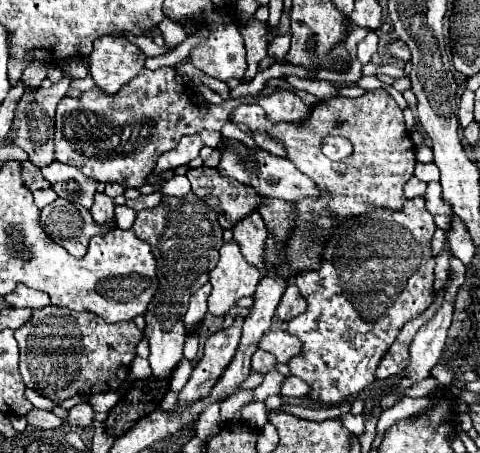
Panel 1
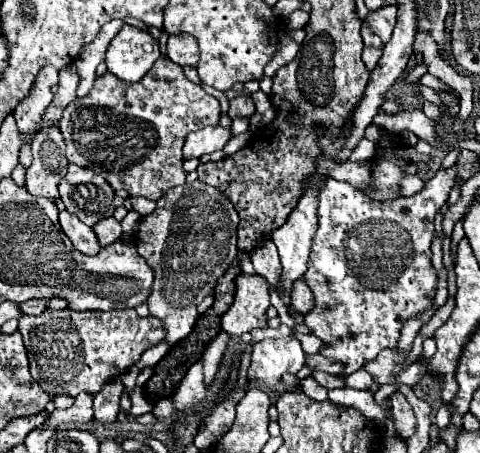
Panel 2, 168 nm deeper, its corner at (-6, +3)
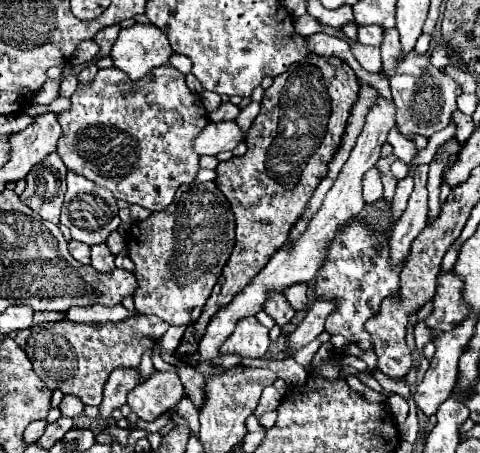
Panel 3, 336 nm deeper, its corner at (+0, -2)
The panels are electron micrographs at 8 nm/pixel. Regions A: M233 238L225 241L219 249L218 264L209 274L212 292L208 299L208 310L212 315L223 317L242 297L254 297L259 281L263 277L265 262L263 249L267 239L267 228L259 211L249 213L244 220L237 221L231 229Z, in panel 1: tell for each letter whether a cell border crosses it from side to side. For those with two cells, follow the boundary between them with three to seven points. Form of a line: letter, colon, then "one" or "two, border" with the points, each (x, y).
A: two, border (232, 238), (235, 240), (244, 258), (261, 271)

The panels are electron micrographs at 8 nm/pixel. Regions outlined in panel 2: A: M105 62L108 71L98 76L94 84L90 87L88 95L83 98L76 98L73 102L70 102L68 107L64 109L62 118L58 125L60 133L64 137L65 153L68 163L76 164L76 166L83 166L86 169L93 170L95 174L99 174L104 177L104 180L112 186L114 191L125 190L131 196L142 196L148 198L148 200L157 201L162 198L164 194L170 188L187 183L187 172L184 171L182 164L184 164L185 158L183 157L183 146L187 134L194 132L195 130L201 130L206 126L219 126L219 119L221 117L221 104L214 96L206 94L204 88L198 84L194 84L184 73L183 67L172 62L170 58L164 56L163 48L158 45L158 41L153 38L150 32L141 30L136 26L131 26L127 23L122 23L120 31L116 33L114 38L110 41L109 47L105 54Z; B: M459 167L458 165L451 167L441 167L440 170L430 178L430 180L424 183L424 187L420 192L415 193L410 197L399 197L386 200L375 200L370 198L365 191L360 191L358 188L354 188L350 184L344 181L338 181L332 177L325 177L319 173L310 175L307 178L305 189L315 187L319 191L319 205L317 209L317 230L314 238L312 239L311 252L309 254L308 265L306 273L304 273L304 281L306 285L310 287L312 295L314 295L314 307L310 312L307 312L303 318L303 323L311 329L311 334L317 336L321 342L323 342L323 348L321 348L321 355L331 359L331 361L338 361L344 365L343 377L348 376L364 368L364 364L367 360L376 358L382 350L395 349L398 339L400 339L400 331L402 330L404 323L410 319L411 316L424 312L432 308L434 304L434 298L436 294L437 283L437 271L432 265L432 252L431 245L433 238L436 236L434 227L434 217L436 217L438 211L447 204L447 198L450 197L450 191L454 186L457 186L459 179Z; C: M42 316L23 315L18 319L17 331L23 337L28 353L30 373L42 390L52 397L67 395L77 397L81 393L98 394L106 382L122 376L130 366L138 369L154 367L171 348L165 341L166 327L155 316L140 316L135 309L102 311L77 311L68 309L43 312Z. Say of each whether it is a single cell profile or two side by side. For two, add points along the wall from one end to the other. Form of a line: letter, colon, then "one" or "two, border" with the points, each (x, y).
A: two, border (163, 56), (137, 82), (126, 82), (108, 71)
B: one
C: two, border (164, 340), (162, 339), (148, 347), (141, 354), (135, 365)

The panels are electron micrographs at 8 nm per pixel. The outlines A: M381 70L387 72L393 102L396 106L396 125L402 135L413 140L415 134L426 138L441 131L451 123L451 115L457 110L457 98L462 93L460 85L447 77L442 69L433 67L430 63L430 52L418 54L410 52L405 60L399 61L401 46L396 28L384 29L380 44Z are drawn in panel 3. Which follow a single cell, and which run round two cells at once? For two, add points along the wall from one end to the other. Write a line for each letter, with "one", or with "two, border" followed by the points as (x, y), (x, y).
A: one

